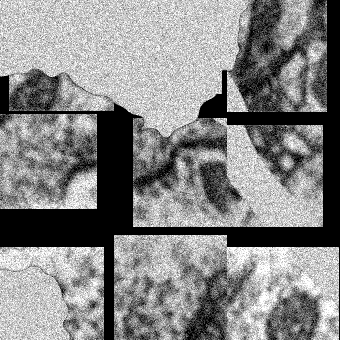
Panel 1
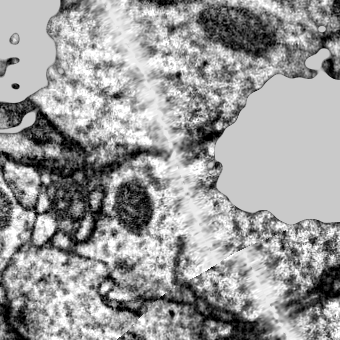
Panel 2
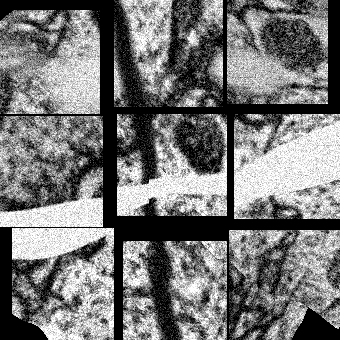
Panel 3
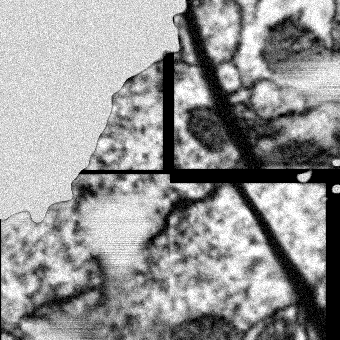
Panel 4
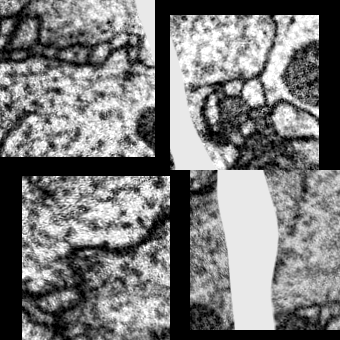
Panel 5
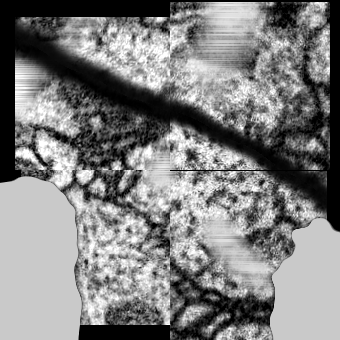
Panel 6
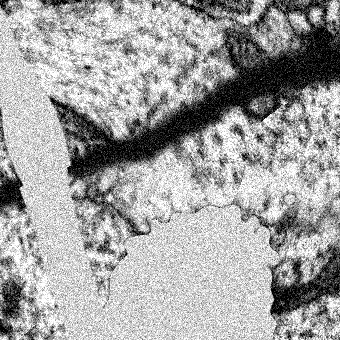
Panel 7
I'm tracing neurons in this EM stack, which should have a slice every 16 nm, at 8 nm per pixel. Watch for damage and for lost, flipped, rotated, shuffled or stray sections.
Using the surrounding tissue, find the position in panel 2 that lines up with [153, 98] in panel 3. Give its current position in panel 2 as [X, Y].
[117, 149]

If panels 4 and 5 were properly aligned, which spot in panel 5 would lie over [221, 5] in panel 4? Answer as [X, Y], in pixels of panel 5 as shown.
[259, 19]

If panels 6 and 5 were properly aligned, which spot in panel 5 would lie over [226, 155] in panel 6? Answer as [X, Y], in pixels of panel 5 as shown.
[130, 199]

